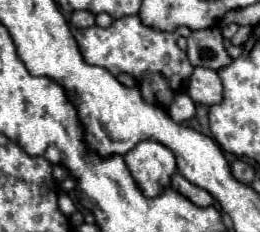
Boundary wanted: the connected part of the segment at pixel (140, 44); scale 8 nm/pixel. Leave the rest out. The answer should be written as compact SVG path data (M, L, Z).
M125 16L113 20L109 28L91 26L85 30L75 32L75 40L81 48L81 54L85 56L87 64L97 64L107 68L113 74L127 72L137 80L137 86L147 102L153 102L157 106L169 106L173 96L177 96L179 86L185 78L191 76L193 66L187 60L187 54L179 50L177 38L189 36L189 28L177 28L173 32L157 30L153 26L147 26L141 22L139 16Z

